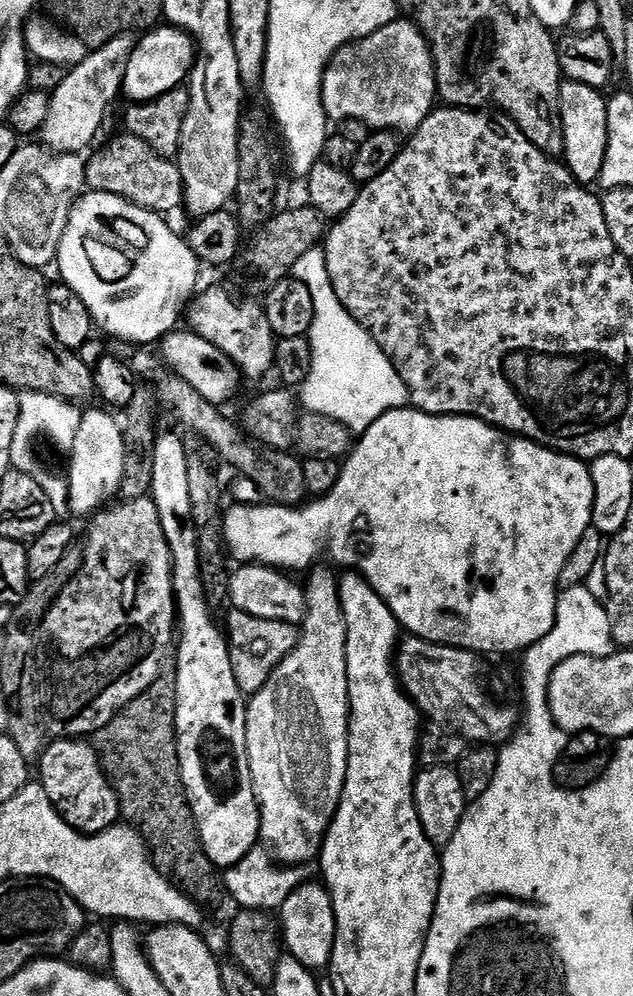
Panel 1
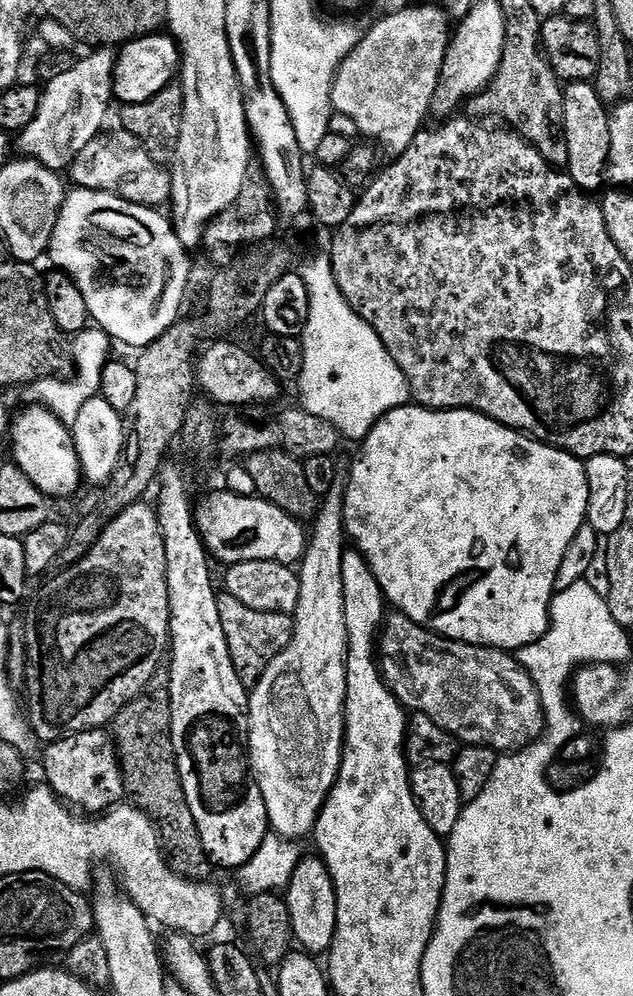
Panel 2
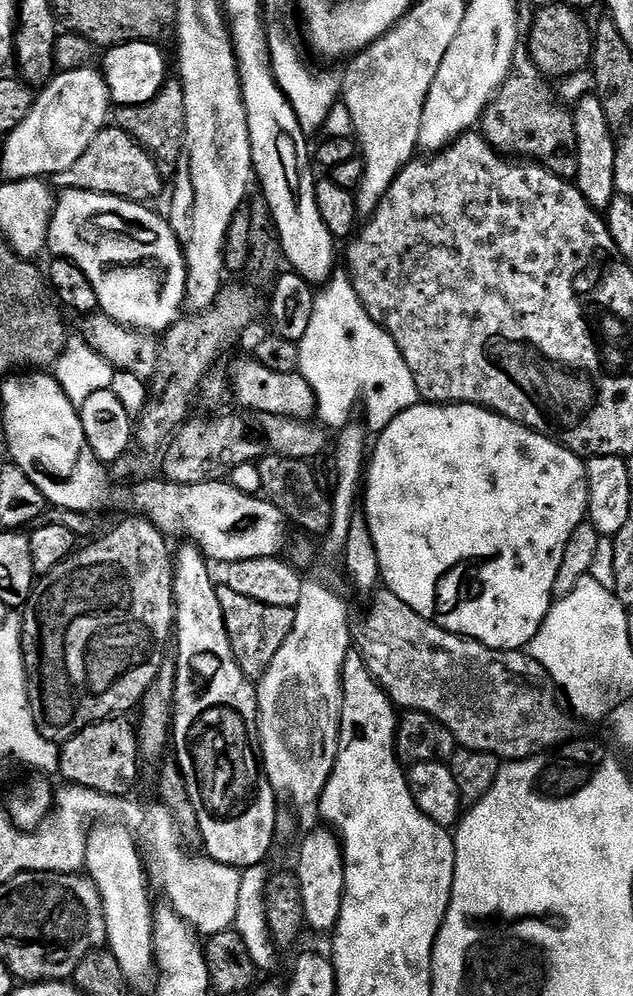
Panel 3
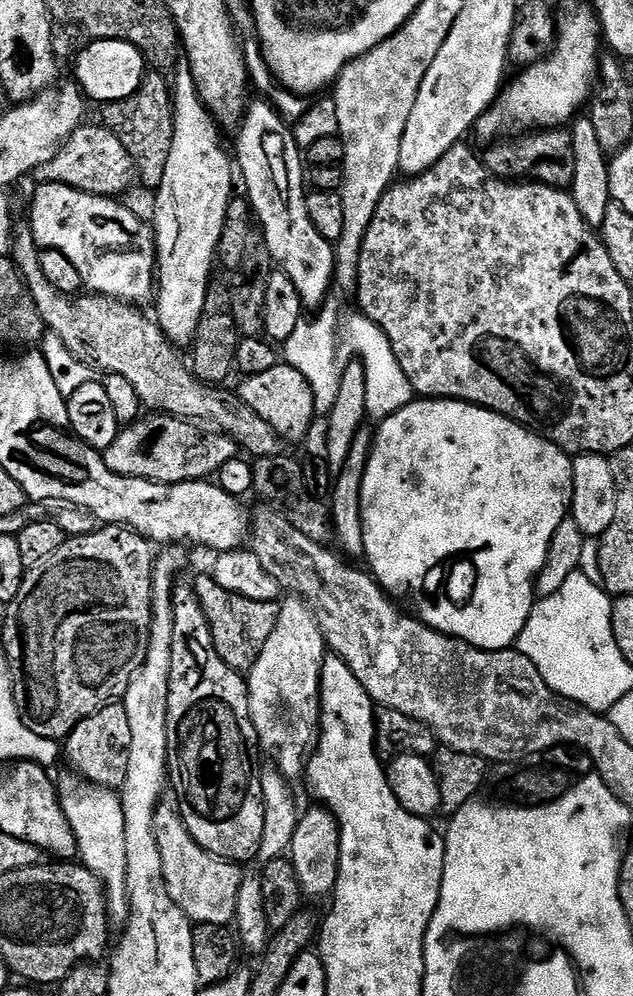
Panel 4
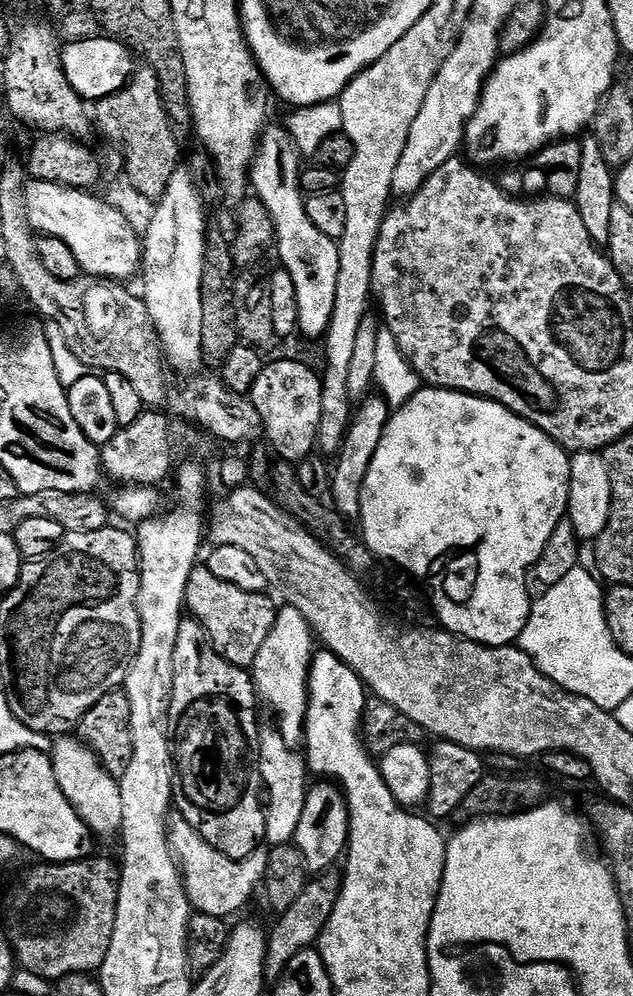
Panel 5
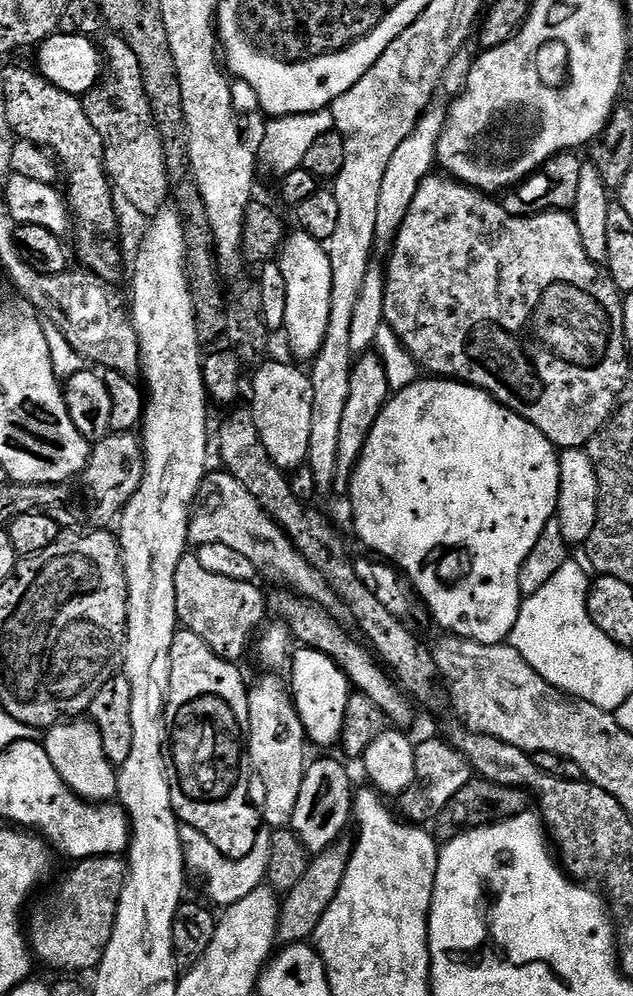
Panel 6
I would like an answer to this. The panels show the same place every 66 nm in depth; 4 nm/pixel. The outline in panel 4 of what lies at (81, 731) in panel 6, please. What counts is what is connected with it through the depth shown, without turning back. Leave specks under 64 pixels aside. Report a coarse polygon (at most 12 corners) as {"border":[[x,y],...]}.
{"border":[[75,771],[60,805],[113,921],[130,914],[119,795]]}

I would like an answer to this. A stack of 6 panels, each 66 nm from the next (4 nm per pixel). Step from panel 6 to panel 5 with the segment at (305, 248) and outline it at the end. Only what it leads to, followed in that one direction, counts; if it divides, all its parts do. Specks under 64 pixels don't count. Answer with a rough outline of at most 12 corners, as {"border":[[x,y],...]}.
{"border":[[265,127],[250,188],[294,278],[298,332],[323,337],[339,243],[304,209],[297,145]]}

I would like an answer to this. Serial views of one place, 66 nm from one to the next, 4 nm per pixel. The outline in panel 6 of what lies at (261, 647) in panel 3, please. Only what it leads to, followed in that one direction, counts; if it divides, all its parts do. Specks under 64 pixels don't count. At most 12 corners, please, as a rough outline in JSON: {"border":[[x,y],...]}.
{"border":[[185,554],[176,619],[240,662],[270,600]]}

